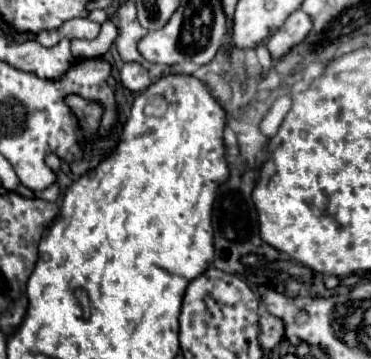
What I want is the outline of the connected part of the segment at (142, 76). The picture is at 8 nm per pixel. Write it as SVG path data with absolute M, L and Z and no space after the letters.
M125 63L121 69L121 83L133 93L141 93L151 85L151 77L139 63Z

